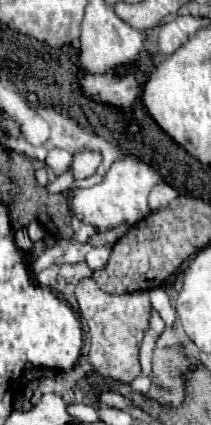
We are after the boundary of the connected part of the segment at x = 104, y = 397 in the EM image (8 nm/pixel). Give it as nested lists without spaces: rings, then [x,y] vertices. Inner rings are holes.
[[[102,391],[98,393],[98,398],[101,403],[108,406],[126,409],[126,407],[132,407],[132,403],[128,399],[124,399],[120,393],[112,393],[112,391]]]

